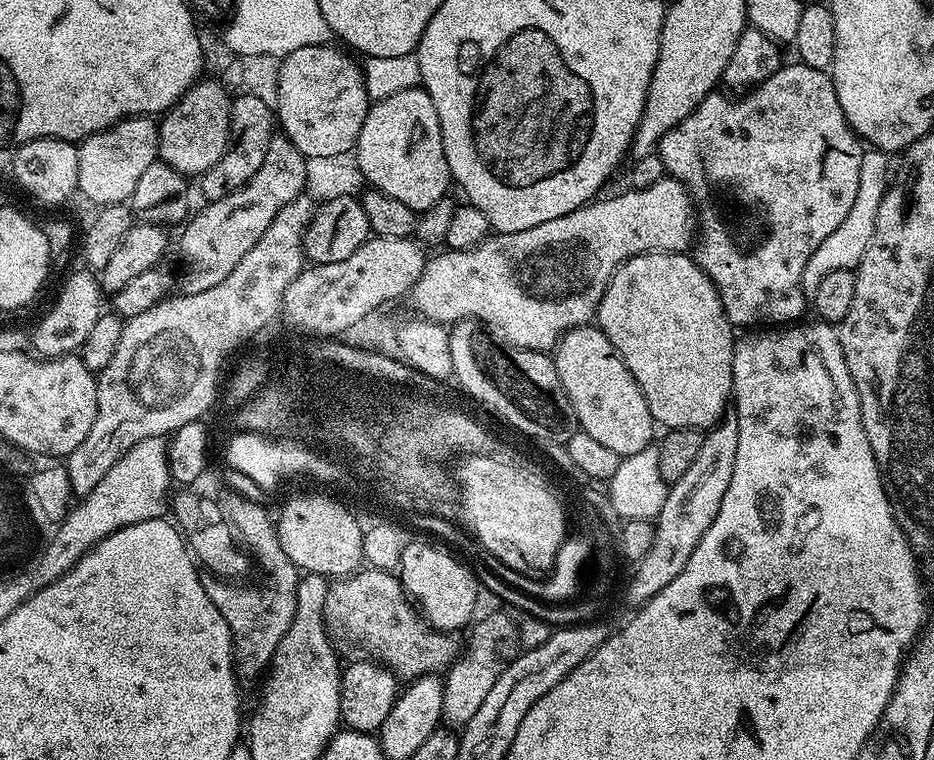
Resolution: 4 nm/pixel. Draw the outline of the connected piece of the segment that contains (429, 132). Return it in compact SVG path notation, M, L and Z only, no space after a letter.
M423 87L398 90L398 94L375 101L366 114L366 122L362 122L354 151L361 177L367 183L369 180L375 191L394 198L394 202L402 202L402 206L410 206L414 213L430 210L434 202L449 195L448 187L453 187L442 146L438 109Z

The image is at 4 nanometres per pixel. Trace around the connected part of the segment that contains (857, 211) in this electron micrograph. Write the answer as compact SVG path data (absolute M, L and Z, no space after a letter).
M869 147L862 154L862 170L858 174L858 195L850 206L850 214L842 218L838 230L833 230L818 250L810 254L804 267L800 284L805 293L811 294L818 290L822 278L834 270L855 270L862 262L862 254L866 254L866 246L870 246L870 238L874 234L874 222L878 218L878 206L882 206L882 198L890 187L890 172L888 176L889 153L881 148Z

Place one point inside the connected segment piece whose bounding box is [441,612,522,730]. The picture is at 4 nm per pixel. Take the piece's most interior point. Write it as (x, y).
(494, 643)

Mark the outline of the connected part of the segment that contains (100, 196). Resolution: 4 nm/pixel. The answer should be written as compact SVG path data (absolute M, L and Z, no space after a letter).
M125 116L106 130L90 134L78 144L78 192L95 206L131 201L142 173L160 155L160 129L150 116Z

